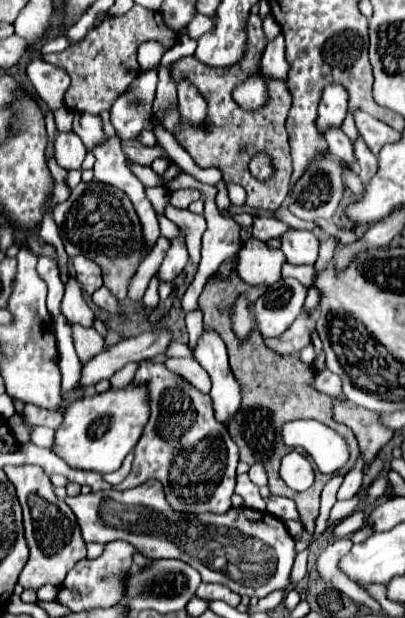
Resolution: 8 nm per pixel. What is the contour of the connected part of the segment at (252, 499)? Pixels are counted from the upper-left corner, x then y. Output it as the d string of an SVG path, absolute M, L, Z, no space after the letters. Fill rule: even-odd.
M247 473L236 476L235 493L244 499L244 506L265 511L266 503L260 496L259 487L249 479Z

